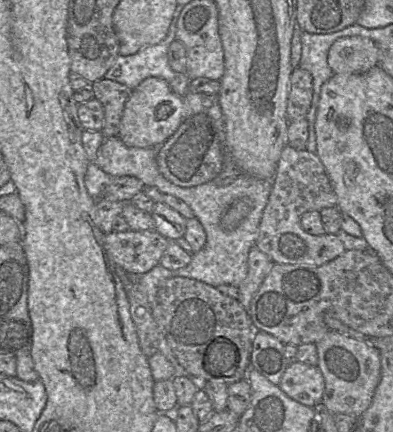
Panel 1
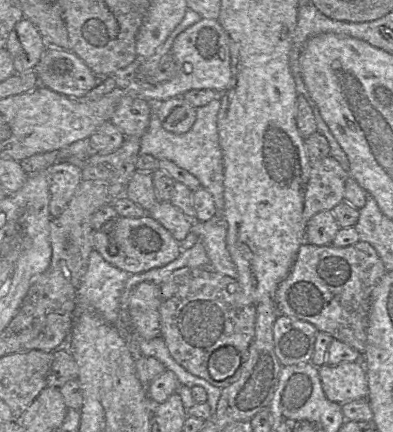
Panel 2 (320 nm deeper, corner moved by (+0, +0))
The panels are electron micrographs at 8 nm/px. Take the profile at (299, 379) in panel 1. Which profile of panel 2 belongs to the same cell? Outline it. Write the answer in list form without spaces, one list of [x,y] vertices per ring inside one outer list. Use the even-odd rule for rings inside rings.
[[[361,362],[323,365],[318,371],[324,394],[330,401],[345,404],[367,399],[368,381]]]

